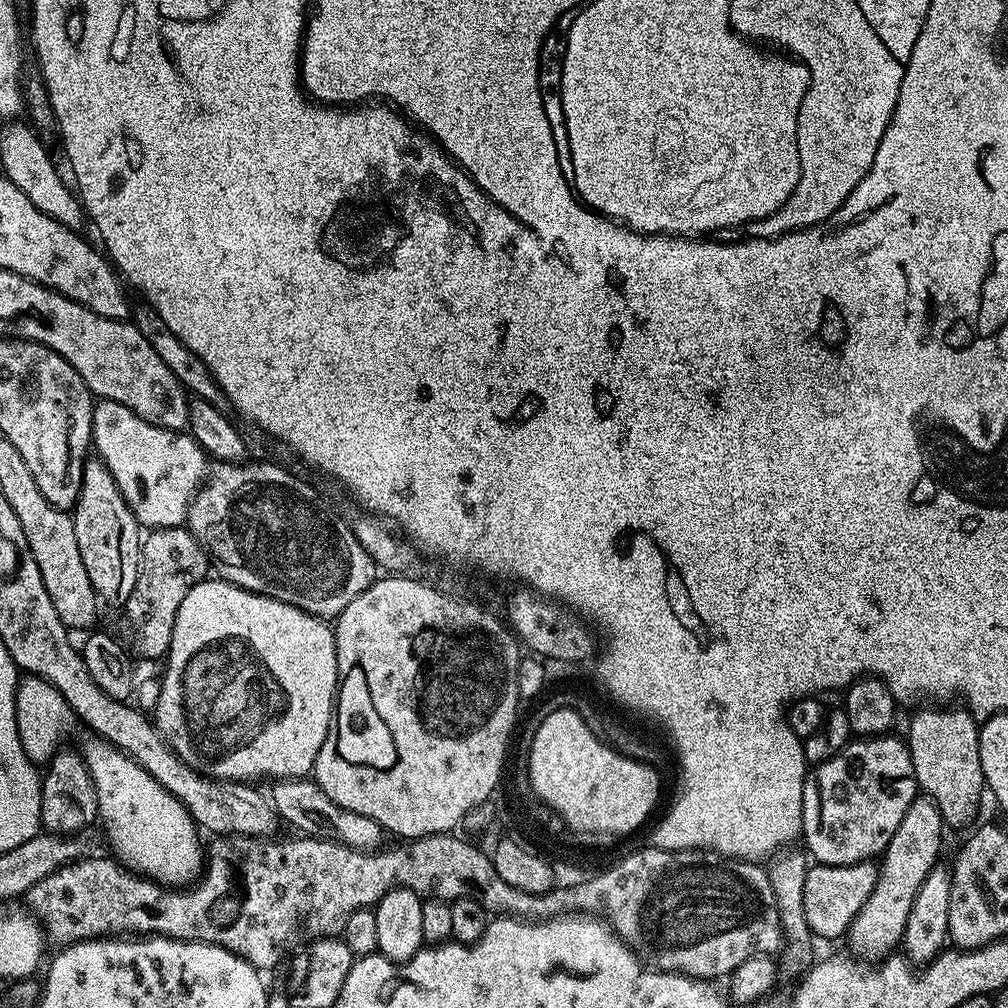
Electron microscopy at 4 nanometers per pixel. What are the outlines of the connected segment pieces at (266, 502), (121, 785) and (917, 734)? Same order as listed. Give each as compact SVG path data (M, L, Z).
M241 462L239 464L221 463L219 466L211 469L210 475L199 495L192 501L192 506L188 510L187 527L196 536L204 546L205 552L213 561L220 563L219 575L232 584L240 588L245 588L251 592L261 592L264 596L269 596L275 600L281 600L287 604L298 606L304 612L311 613L312 616L321 618L336 618L354 598L358 598L364 590L378 579L378 565L374 558L361 546L358 538L354 538L354 530L340 515L335 507L331 508L326 501L320 497L320 492L312 484L307 484L304 480L299 480L292 472L287 472L280 464L248 464Z
M92 738L82 755L96 783L99 819L108 827L115 859L163 883L191 885L206 867L206 848L200 845L202 832L187 806L163 788L136 757L103 738Z
M964 706L924 708L913 718L906 743L914 762L916 783L939 805L945 825L970 823L979 814L984 796L986 800L977 717Z

